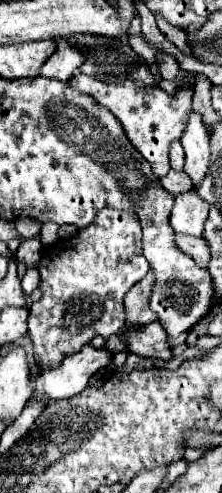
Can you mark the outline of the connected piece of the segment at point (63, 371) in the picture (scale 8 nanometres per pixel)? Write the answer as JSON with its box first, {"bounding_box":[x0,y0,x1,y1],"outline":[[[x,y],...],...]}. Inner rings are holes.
{"bounding_box":[35,345,113,399],"outline":[[[83,345],[83,349],[67,359],[55,369],[43,371],[35,381],[35,393],[47,393],[49,399],[71,399],[87,387],[89,377],[109,365],[113,353],[107,347],[95,349]]]}

